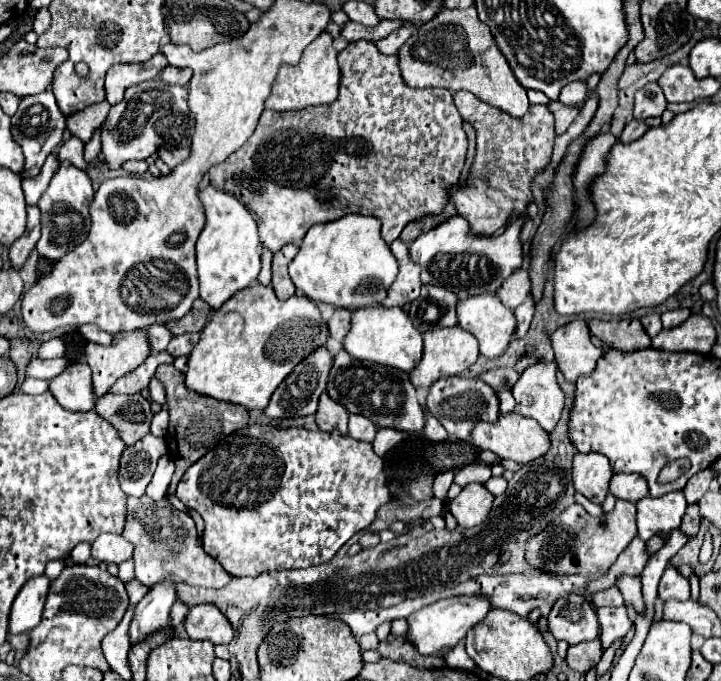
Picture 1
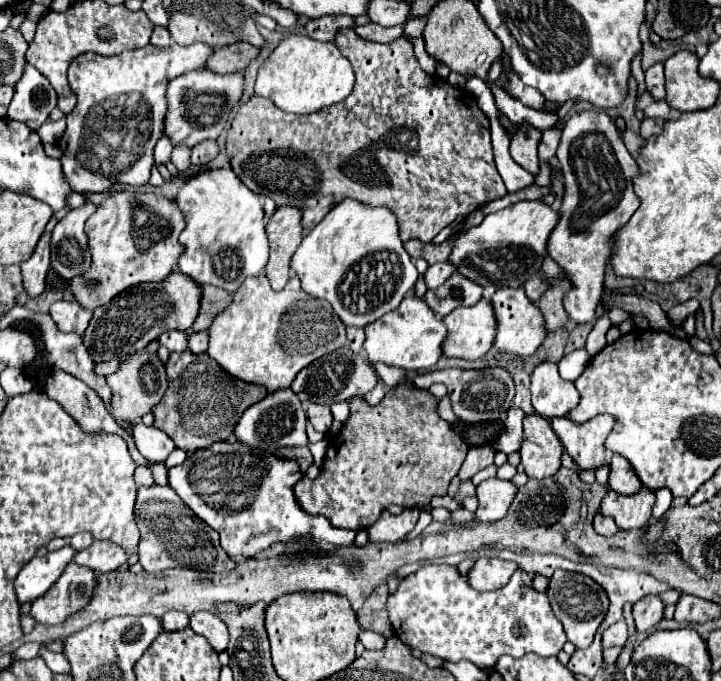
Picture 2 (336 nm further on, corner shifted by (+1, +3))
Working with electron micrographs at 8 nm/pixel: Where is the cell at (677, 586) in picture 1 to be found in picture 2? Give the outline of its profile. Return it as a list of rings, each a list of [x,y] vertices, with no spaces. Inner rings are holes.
[[[658,595],[644,597],[642,601],[634,603],[634,621],[636,621],[636,631],[648,631],[652,629],[662,617],[664,617],[664,603]]]

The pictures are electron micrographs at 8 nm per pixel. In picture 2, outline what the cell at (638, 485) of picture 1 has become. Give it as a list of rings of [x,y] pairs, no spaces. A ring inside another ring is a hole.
[[[614,455],[610,461],[610,479],[608,479],[610,489],[618,491],[620,495],[634,495],[642,489],[642,483],[634,469],[628,465],[628,461],[620,455]]]

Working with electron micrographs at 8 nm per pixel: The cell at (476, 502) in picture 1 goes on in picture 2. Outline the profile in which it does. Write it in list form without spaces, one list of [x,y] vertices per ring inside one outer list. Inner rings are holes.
[[[496,477],[482,481],[476,487],[476,497],[478,497],[476,519],[478,521],[502,519],[514,499],[514,495],[516,495],[516,487],[510,481],[502,481]]]

